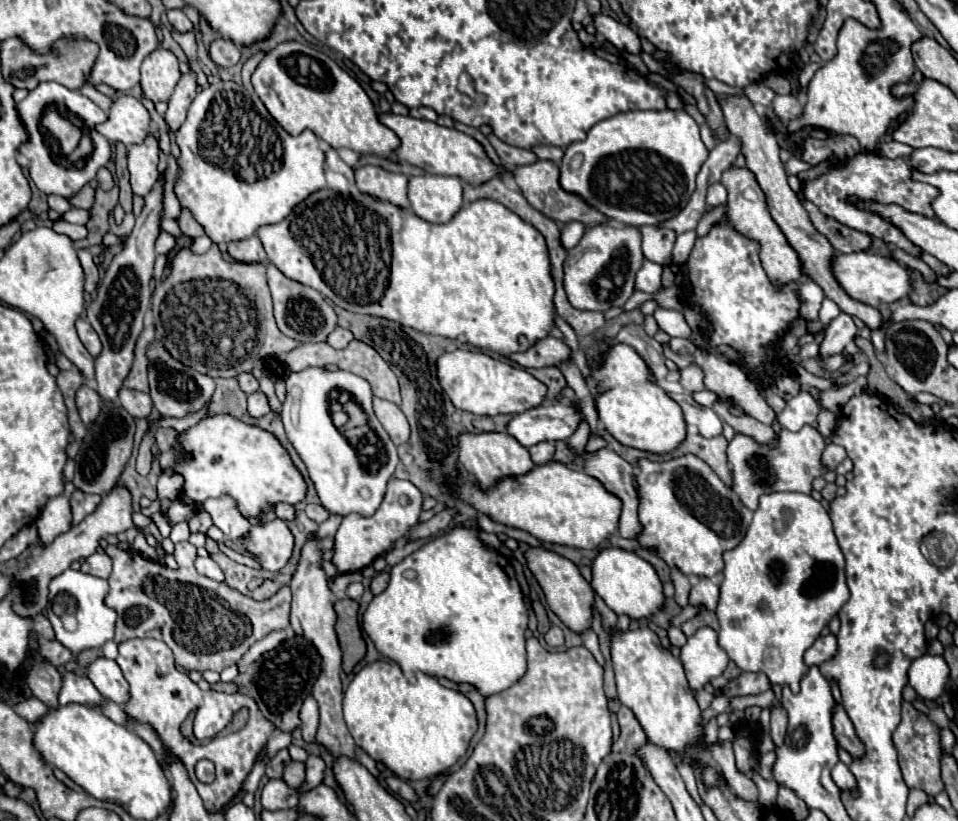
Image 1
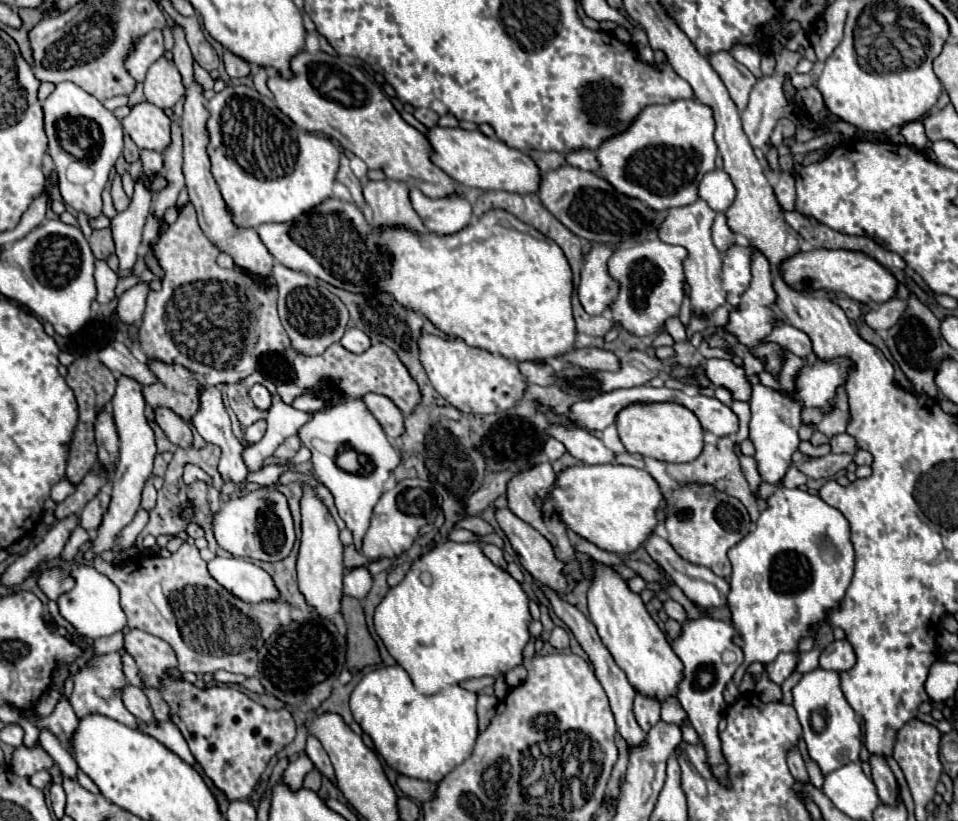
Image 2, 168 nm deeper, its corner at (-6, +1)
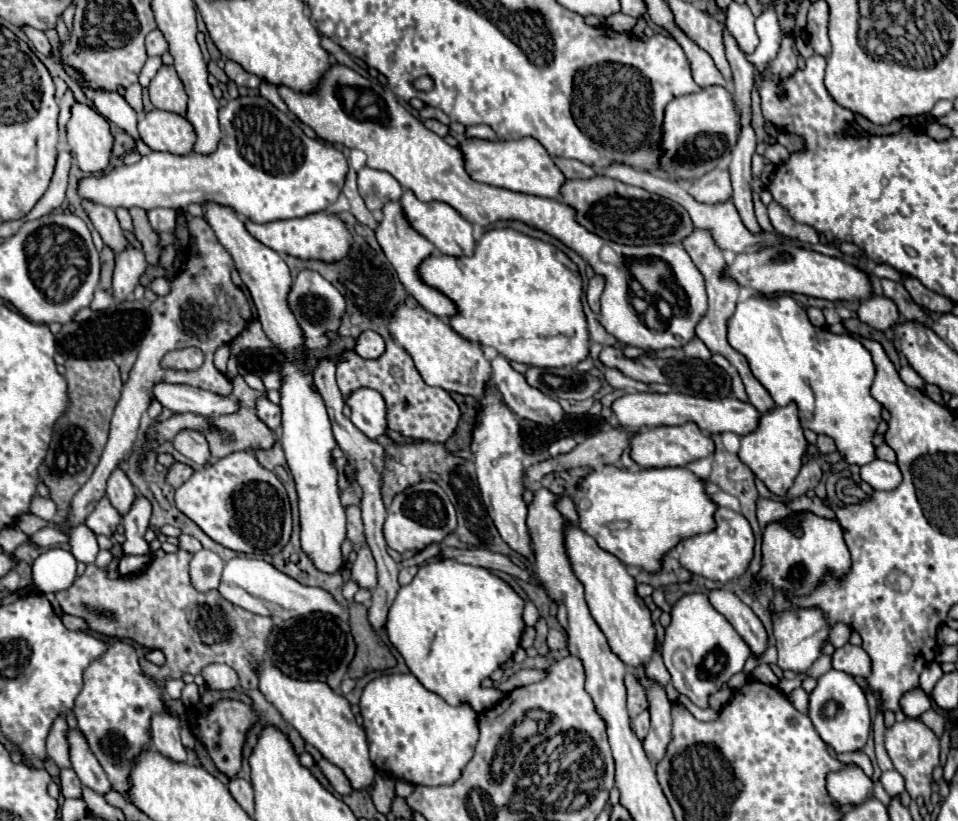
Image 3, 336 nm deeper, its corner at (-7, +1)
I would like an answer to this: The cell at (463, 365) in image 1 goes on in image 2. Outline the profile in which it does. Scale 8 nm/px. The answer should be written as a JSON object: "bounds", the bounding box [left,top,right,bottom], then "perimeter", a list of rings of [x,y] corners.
{"bounds":[417,332,527,414],"perimeter":[[[421,332],[417,346],[419,346],[419,360],[433,388],[461,412],[471,412],[471,414],[503,412],[515,406],[527,390],[527,382],[517,370],[517,364],[509,362],[499,354],[491,354],[481,348],[471,348],[461,338],[455,336],[441,338]]]}

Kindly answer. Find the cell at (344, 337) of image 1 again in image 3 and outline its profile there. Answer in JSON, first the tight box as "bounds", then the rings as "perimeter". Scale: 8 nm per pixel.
{"bounds":[354,330,384,358],"perimeter":[[[364,330],[358,338],[356,338],[356,346],[354,346],[356,354],[362,358],[378,358],[384,352],[384,340],[380,334],[372,332],[372,330]]]}

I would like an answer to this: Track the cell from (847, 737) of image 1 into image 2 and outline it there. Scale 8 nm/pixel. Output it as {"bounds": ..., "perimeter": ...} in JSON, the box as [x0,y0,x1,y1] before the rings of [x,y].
{"bounds":[871,756,899,804],"perimeter":[[[871,756],[871,768],[873,768],[873,782],[877,786],[881,804],[897,804],[899,786],[891,768],[885,764],[883,756]]]}

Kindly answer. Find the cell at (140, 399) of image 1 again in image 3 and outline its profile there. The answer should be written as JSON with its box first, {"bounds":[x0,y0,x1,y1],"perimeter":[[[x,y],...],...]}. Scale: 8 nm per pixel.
{"bounds":[172,430,210,464],"perimeter":[[[180,430],[180,432],[174,436],[172,444],[174,444],[174,448],[176,448],[180,454],[184,454],[184,456],[190,458],[190,460],[194,460],[196,464],[204,464],[204,462],[208,462],[208,458],[210,458],[208,442],[206,442],[206,438],[204,438],[200,432],[196,432],[196,430]]]}

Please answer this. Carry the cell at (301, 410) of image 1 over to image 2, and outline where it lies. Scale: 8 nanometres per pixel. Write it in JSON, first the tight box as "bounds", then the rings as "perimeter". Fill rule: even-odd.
{"bounds":[299,396,401,552],"perimeter":[[[341,396],[339,404],[333,404],[333,406],[329,402],[325,402],[325,404],[329,408],[313,412],[313,420],[307,422],[299,430],[299,438],[313,452],[313,466],[315,466],[317,478],[333,492],[339,516],[345,520],[347,528],[353,534],[355,550],[361,552],[361,542],[363,542],[363,536],[365,536],[365,532],[369,528],[371,512],[373,512],[379,496],[383,494],[383,488],[385,488],[385,482],[387,482],[389,474],[399,464],[401,452],[389,442],[389,438],[385,436],[383,428],[367,412],[367,408],[363,408],[363,400],[361,398],[359,400],[351,400],[351,398]],[[343,444],[349,444],[359,454],[361,470],[357,474],[341,470],[337,466],[337,462],[335,462],[337,460],[337,450]]]}

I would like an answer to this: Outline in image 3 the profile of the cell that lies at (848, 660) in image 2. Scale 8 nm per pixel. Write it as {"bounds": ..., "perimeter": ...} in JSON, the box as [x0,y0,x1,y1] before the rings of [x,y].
{"bounds":[832,644,870,676],"perimeter":[[[846,644],[832,654],[832,668],[848,672],[850,676],[868,676],[870,666],[870,656],[860,646]]]}

